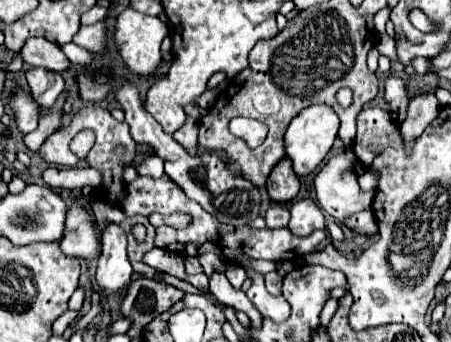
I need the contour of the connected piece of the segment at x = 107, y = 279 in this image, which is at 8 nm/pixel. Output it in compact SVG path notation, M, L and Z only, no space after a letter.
M111 223L101 231L101 257L97 265L97 285L105 295L119 291L131 281L133 267L127 257L127 237L123 229Z

